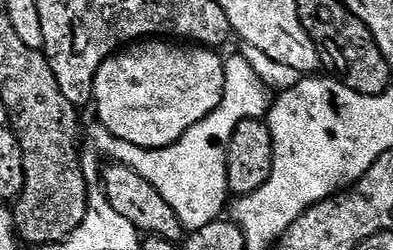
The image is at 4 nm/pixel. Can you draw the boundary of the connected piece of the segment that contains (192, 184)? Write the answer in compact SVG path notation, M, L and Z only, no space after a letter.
M242 55L236 57L228 57L224 63L224 94L220 96L218 107L210 115L206 115L206 119L202 119L194 127L190 127L180 138L173 143L161 149L143 149L128 143L126 139L120 139L113 136L106 130L106 127L99 121L94 121L89 127L87 126L86 135L90 137L90 141L104 155L108 156L109 162L119 162L128 168L132 168L155 187L163 199L166 199L170 207L174 209L174 213L181 221L185 230L191 231L206 227L206 223L221 220L224 204L230 200L230 192L227 185L227 175L225 173L225 152L226 143L230 141L235 128L244 120L252 118L263 118L264 112L268 109L268 96L270 90L267 85L262 83L262 79L258 79L258 75L254 73L254 67L250 67L250 63L246 63L246 59Z

